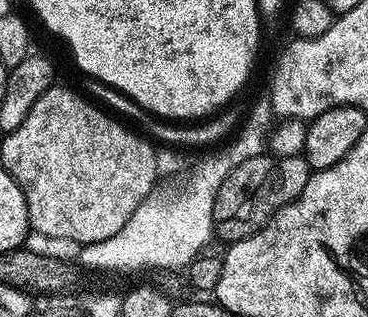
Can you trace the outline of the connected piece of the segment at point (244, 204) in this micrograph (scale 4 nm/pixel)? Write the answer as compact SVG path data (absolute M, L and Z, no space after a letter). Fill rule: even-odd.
M262 154L247 158L221 183L213 203L213 230L216 239L232 242L255 234L283 206L287 206L307 186L311 169L300 156Z

